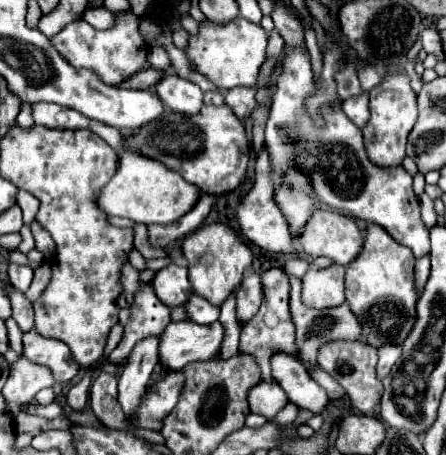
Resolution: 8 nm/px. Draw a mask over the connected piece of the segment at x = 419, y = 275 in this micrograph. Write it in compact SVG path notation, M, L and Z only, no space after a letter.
M423 255L415 263L415 287L417 287L419 293L423 291L427 277L429 277L429 255Z

